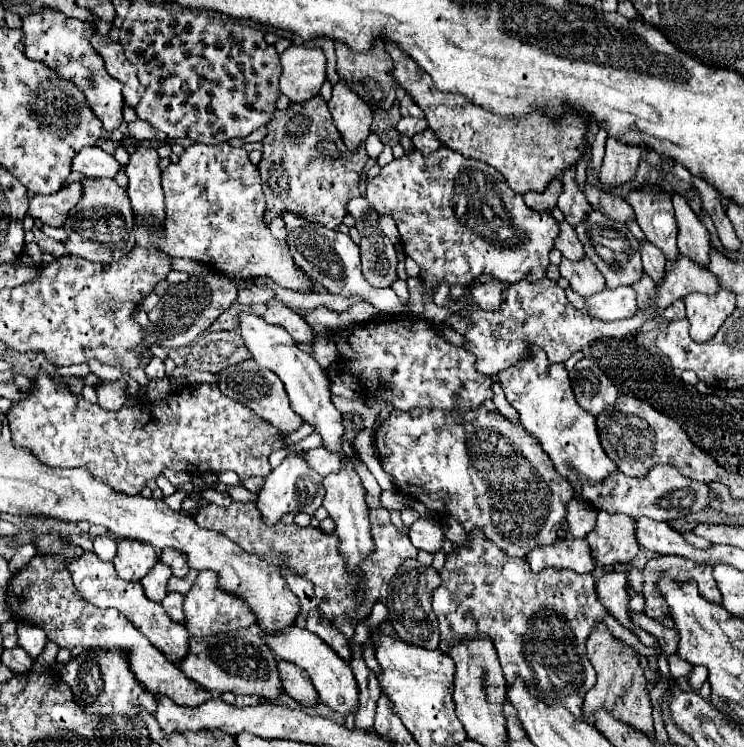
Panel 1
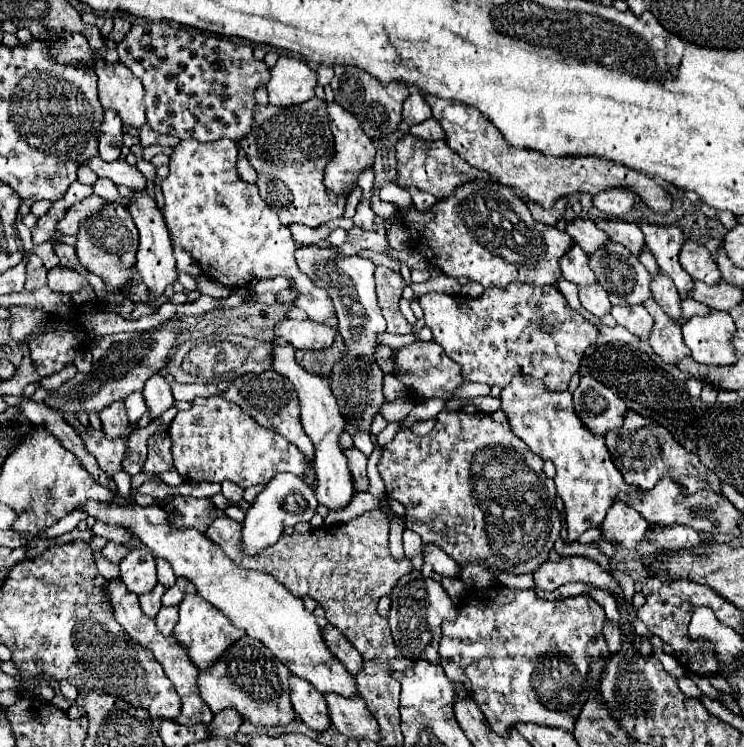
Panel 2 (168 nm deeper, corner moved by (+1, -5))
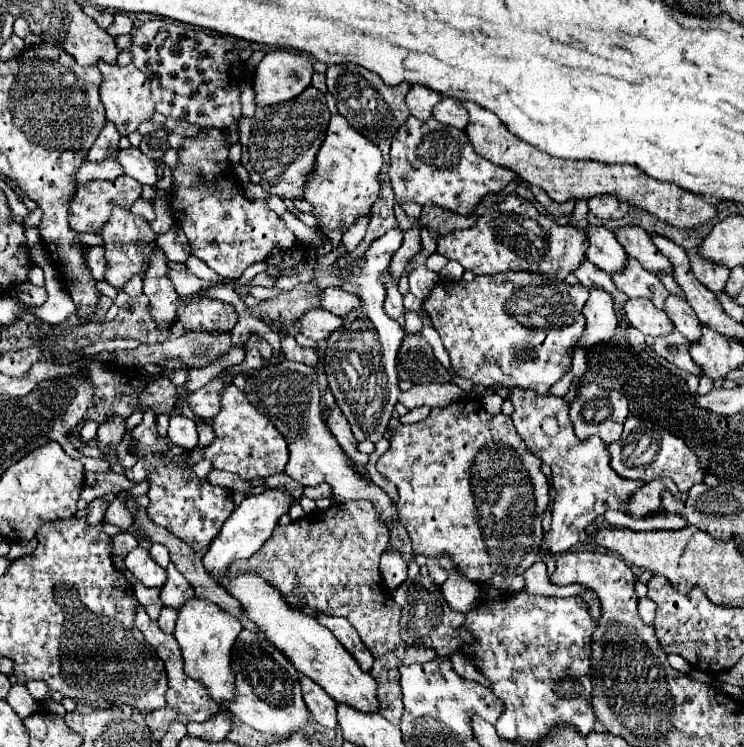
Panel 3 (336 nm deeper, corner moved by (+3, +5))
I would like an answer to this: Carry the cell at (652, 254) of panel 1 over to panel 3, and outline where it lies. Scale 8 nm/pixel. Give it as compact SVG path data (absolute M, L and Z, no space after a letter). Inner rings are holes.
M671 294L665 302L665 312L671 318L671 322L675 324L675 328L689 340L689 342L697 342L701 338L701 322L695 314L695 310L687 304L685 298Z

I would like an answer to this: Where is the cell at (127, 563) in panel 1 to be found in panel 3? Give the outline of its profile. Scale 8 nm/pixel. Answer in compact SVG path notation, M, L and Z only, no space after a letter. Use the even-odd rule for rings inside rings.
M137 546L135 550L131 550L125 558L125 566L127 570L141 580L145 586L149 588L161 588L167 580L167 572L165 568L161 568L151 556L149 550L143 546Z

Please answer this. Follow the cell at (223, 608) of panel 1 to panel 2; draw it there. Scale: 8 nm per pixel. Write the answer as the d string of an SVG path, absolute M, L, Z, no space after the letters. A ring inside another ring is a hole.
M185 594L185 598L179 604L179 622L173 630L173 634L187 648L193 664L203 670L203 668L209 668L233 642L237 642L241 636L245 636L245 630L235 628L221 610L213 608L199 594Z

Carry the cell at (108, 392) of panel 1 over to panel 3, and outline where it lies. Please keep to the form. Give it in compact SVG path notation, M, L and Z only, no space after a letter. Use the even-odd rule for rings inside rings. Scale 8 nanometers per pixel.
M109 420L97 430L97 440L105 446L117 446L125 436L125 420Z

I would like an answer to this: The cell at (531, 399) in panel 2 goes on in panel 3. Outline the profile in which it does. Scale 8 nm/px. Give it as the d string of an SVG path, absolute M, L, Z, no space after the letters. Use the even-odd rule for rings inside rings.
M511 388L511 402L515 406L513 424L523 436L527 448L541 458L553 476L553 508L551 508L551 528L543 534L539 552L557 556L567 552L579 542L581 532L595 522L605 510L623 510L623 506L631 500L631 496L643 486L639 480L625 480L613 472L609 466L609 452L603 440L577 440L571 422L569 422L569 406L563 398L555 396L537 396L531 390Z

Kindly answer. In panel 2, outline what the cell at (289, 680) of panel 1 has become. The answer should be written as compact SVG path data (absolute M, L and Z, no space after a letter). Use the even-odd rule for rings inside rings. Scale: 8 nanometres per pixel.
M291 674L289 690L291 690L293 710L311 730L325 730L331 724L327 716L327 702L311 682Z

